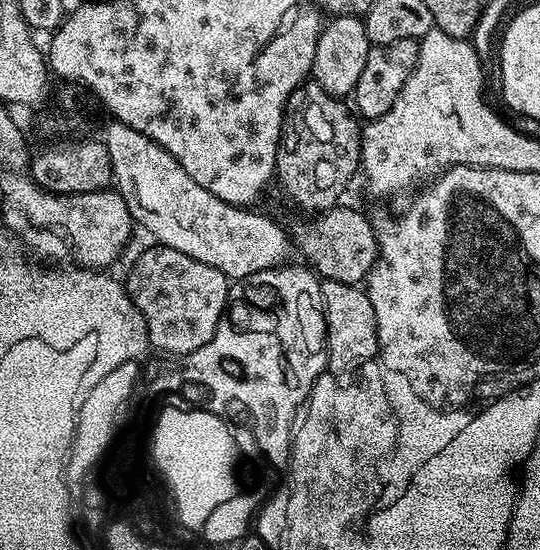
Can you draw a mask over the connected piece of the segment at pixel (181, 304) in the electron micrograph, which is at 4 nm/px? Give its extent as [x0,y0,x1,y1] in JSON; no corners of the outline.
[125,246,229,326]

